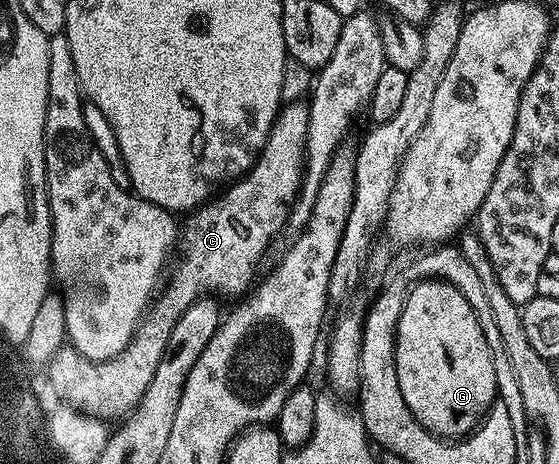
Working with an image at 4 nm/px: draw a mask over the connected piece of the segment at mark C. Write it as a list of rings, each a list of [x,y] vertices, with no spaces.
[[[290,102],[285,105],[279,111],[278,116],[274,119],[274,125],[272,130],[268,134],[268,138],[264,142],[262,147],[262,152],[258,156],[257,160],[254,161],[254,164],[250,168],[250,171],[246,173],[245,176],[233,181],[225,189],[226,192],[221,196],[221,194],[215,195],[213,198],[206,201],[198,208],[194,209],[193,212],[189,213],[185,217],[186,225],[183,223],[180,228],[180,249],[182,248],[182,257],[177,260],[173,265],[174,268],[174,277],[169,280],[168,283],[161,289],[160,295],[150,304],[148,311],[145,313],[144,319],[141,324],[138,325],[138,329],[134,332],[134,337],[130,339],[130,344],[123,350],[120,355],[111,360],[89,360],[84,358],[78,353],[75,348],[69,346],[63,346],[59,349],[58,353],[54,356],[53,360],[50,361],[48,365],[48,371],[50,371],[50,384],[63,396],[65,403],[67,405],[73,406],[79,410],[85,410],[99,418],[111,418],[110,416],[122,416],[125,417],[127,414],[133,413],[134,409],[137,408],[138,403],[142,401],[142,395],[144,390],[148,390],[148,382],[152,382],[152,374],[156,374],[156,366],[160,366],[160,358],[164,354],[166,349],[166,343],[168,342],[168,334],[172,334],[172,326],[176,326],[176,322],[180,318],[180,314],[184,314],[184,310],[188,310],[188,306],[192,306],[192,302],[197,300],[200,296],[205,296],[207,294],[213,294],[215,297],[223,298],[222,296],[238,296],[241,297],[243,293],[247,291],[246,287],[254,280],[254,271],[258,268],[258,263],[262,260],[262,255],[270,248],[270,243],[274,240],[274,235],[283,227],[287,227],[290,211],[292,206],[296,202],[298,197],[298,191],[302,189],[302,169],[306,166],[306,139],[308,138],[308,116],[310,114],[310,105],[306,102]]]

